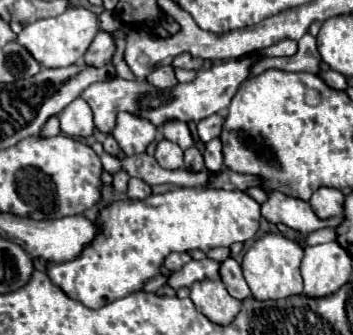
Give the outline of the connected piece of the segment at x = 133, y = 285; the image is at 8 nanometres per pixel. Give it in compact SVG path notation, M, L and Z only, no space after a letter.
M177 187L163 195L151 195L145 201L113 201L99 211L95 225L99 233L89 245L83 247L79 257L65 263L47 263L47 277L57 285L67 297L81 301L89 309L99 309L115 299L127 297L141 291L143 285L159 275L163 261L173 251L209 251L213 247L229 247L233 243L249 241L261 221L261 205L247 197L243 191L223 191L223 189L203 189L203 187Z

